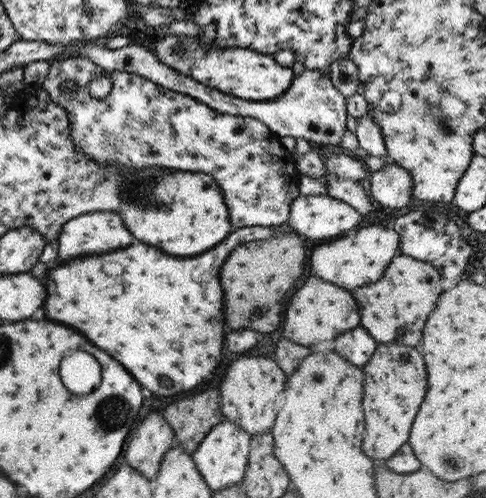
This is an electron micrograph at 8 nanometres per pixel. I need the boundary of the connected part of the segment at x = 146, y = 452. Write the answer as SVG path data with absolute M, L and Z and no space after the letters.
M151 412L126 440L124 460L152 482L162 455L174 444L172 427L161 412Z

